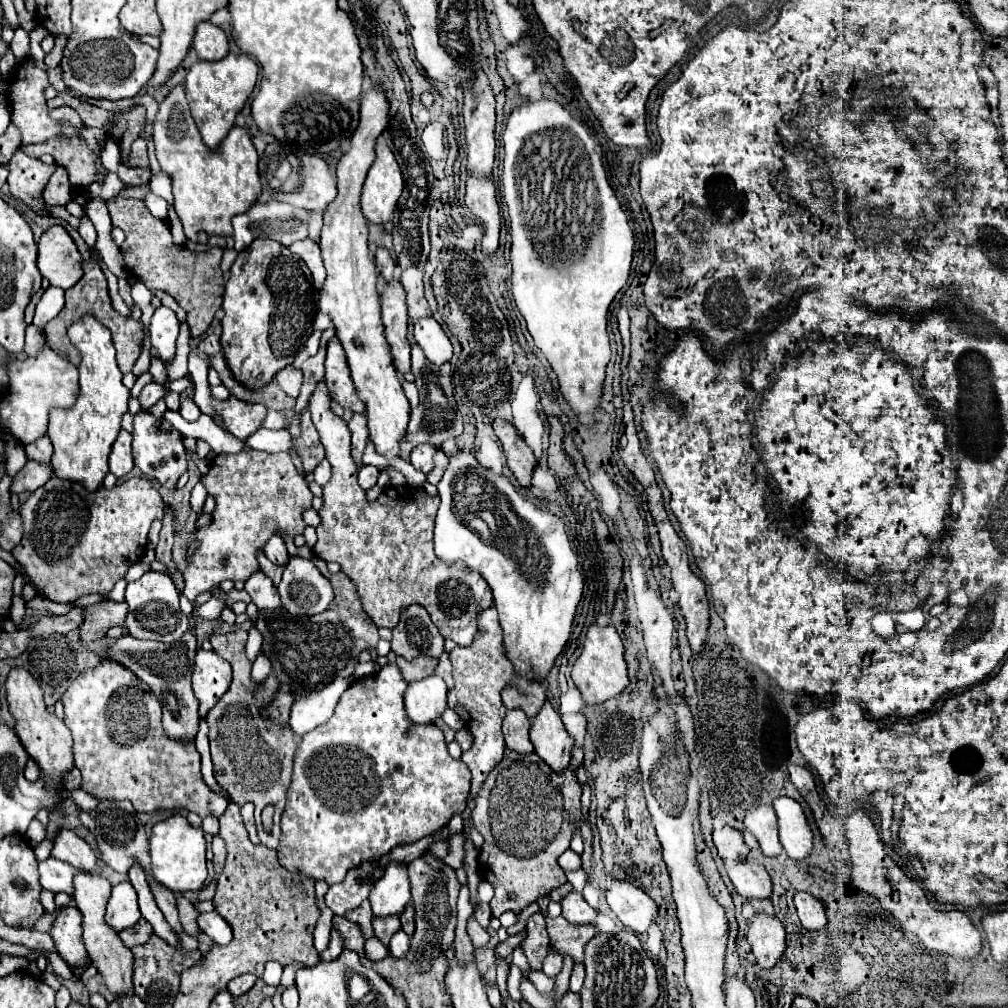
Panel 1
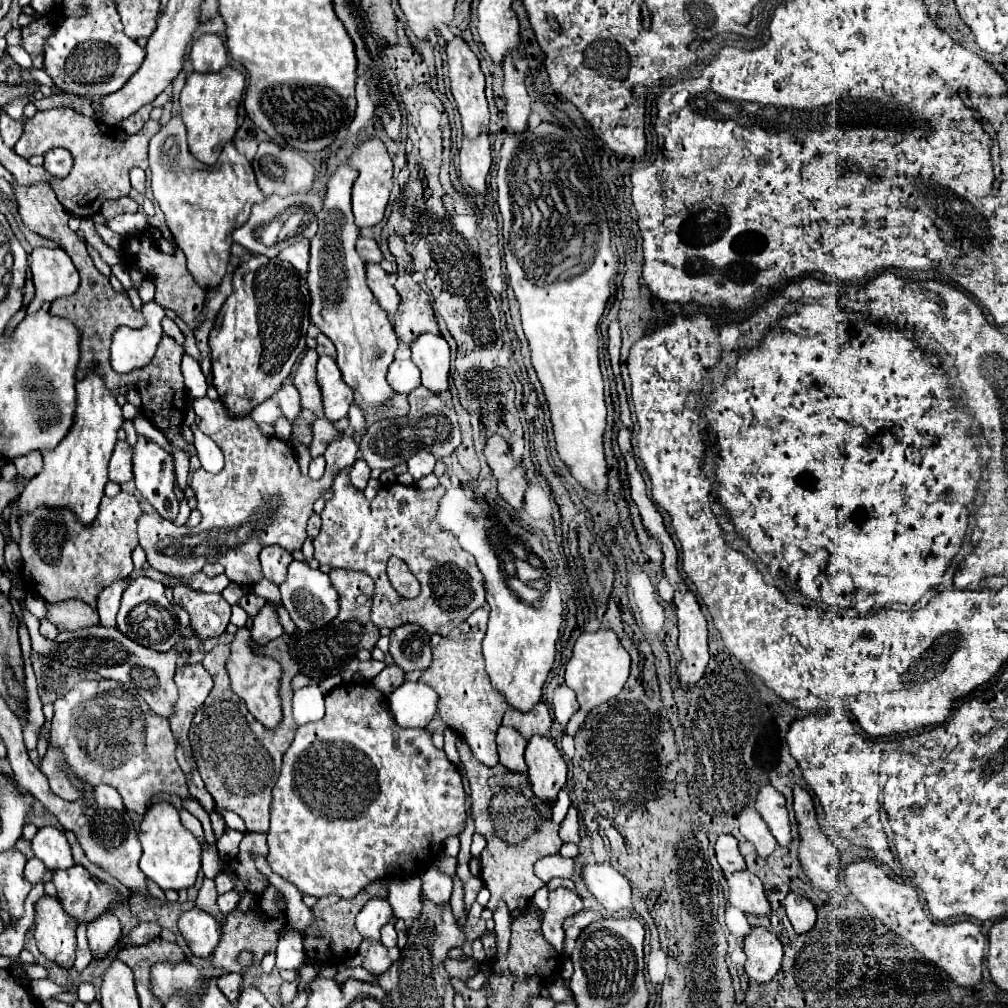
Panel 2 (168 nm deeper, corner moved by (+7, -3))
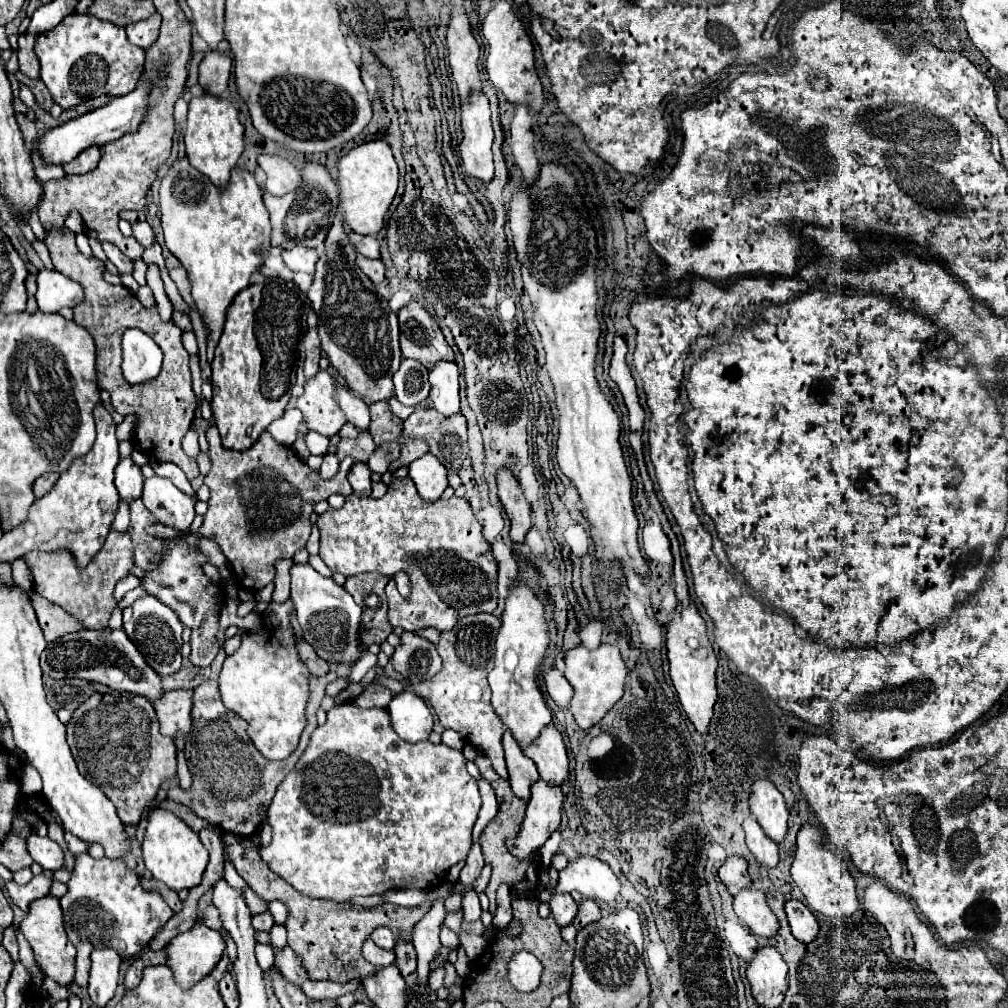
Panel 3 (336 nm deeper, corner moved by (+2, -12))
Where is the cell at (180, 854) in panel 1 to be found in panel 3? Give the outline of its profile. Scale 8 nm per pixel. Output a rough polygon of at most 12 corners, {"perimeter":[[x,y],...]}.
{"perimeter":[[151,810],[143,860],[171,890],[201,882],[209,854],[173,812]]}

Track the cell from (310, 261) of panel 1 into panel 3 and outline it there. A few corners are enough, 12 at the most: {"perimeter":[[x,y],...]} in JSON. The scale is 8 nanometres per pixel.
{"perimeter":[[295,246],[283,252],[295,272],[315,272],[317,250]]}

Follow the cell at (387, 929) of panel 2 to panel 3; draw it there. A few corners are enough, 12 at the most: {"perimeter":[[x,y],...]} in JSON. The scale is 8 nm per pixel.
{"perimeter":[[375,928],[369,938],[385,950],[393,950],[389,928]]}

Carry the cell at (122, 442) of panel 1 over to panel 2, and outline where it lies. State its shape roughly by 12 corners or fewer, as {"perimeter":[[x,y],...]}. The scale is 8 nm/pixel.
{"perimeter":[[116,443],[108,475],[114,483],[132,479],[132,447]]}

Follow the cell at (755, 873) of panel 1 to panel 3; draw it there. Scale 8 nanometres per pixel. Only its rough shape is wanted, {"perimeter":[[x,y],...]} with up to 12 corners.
{"perimeter":[[741,890],[735,914],[755,936],[771,938],[779,922],[763,892]]}

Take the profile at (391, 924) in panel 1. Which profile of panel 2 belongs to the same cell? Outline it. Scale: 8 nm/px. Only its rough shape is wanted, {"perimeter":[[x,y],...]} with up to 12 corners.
{"perimeter":[[364,939],[358,953],[366,957],[362,967],[372,975],[392,965],[380,941]]}

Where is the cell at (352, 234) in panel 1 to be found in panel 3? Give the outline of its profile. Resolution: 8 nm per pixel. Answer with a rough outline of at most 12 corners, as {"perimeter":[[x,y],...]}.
{"perimeter":[[339,220],[307,296],[361,398],[391,398],[397,316]]}

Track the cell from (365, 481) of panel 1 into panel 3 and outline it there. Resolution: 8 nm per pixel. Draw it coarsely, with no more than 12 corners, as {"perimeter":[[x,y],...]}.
{"perimeter":[[355,462],[347,474],[353,494],[371,496],[371,470]]}

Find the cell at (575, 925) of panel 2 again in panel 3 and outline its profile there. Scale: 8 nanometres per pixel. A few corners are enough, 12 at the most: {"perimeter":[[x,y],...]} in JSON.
{"perimeter":[[583,900],[575,916],[575,928],[599,920],[601,908],[595,900]]}

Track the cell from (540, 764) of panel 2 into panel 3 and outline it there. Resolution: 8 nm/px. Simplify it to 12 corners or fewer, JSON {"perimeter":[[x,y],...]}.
{"perimeter":[[539,780],[521,830],[507,840],[517,860],[535,854],[559,828],[563,794]]}

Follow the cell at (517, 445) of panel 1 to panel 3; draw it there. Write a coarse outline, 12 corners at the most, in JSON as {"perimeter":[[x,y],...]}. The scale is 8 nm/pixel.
{"perimeter":[[497,474],[499,500],[511,520],[511,540],[525,540],[531,528],[529,504],[515,476]]}

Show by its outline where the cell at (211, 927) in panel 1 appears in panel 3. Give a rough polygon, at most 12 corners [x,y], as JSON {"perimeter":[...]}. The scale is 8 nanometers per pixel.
{"perimeter":[[199,922],[163,950],[177,984],[191,988],[225,952],[219,932]]}

